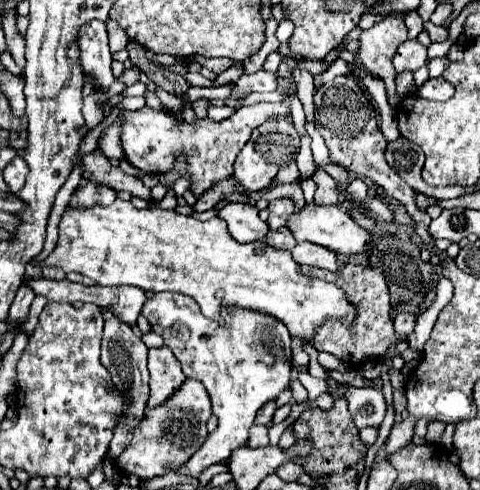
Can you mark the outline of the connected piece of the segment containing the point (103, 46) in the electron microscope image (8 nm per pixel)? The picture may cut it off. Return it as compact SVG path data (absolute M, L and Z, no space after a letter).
M90 20L80 28L78 34L80 42L80 60L82 60L82 70L86 76L92 76L96 90L110 86L114 82L110 64L112 64L112 54L108 48L108 34L106 34L106 24L100 20Z

